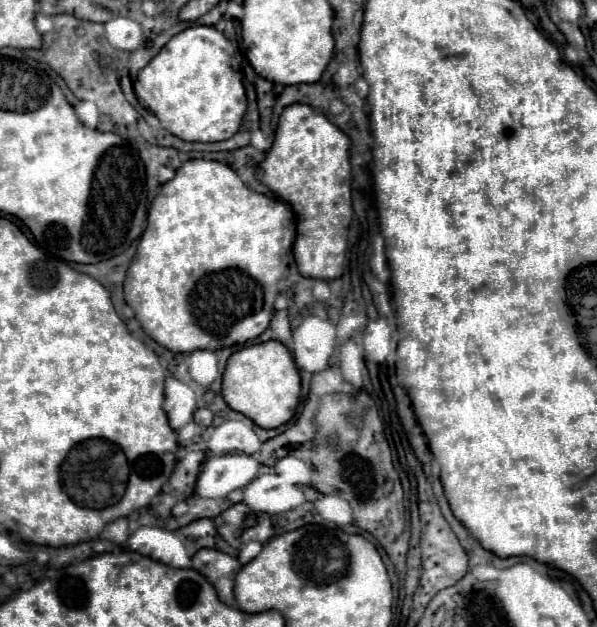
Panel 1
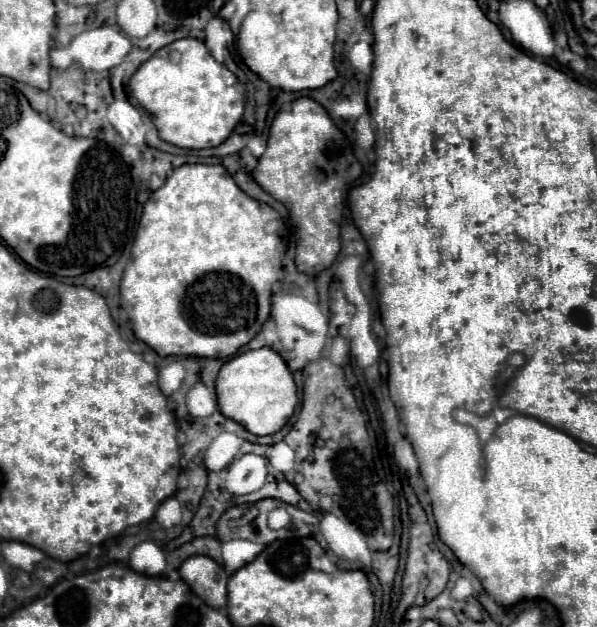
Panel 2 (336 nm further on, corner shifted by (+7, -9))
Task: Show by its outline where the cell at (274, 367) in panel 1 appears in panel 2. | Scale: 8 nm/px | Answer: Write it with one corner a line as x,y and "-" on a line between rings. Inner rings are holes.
270,347
240,353
228,359
216,379
220,413
234,419
254,435
272,435
292,417
298,395
286,361

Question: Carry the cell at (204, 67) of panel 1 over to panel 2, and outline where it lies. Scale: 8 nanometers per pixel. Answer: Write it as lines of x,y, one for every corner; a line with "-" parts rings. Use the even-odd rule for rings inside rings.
192,37
178,39
156,51
138,67
128,88
130,100
134,97
139,106
150,113
160,139
184,149
220,145
228,139
244,113
243,84
210,55
204,41

